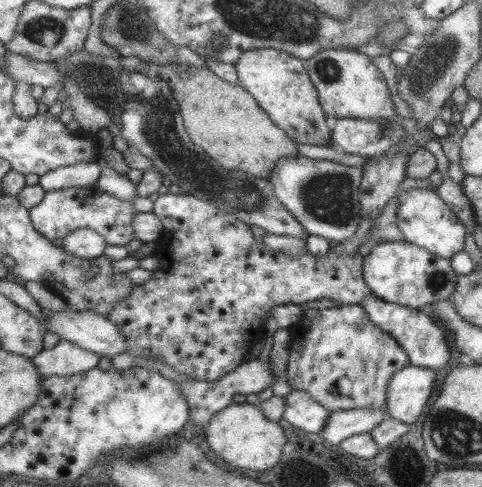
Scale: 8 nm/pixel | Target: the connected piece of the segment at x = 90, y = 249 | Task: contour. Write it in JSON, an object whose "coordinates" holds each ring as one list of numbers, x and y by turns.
{"coordinates":[[75,229,58,241,60,247,67,253,81,259,98,258,102,256,106,242,91,229]]}

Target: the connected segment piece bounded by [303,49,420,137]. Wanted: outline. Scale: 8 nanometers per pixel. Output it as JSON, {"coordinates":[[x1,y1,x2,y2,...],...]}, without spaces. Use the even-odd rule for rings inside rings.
{"coordinates":[[329,49,317,52,309,59,303,60,307,76,317,91,318,103,323,115,339,118,361,118,361,120,380,120,401,124,407,134,420,137,417,124,395,113,389,90,383,75,371,63,365,54,353,52,351,49]]}

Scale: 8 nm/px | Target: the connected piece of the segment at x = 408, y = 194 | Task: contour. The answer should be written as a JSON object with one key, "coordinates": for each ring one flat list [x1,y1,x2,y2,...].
{"coordinates":[[411,188,396,193,396,225,405,241,424,248,443,259,460,252,463,248,465,230,459,217,439,198,435,191]]}

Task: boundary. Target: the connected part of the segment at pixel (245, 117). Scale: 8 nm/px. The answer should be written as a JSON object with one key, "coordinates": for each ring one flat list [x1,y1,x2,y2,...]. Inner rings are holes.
{"coordinates":[[167,63,154,69,157,78,168,84,189,138,223,168,268,180,280,156,298,155,296,143,271,123,267,114,259,109,255,99,240,84,219,78,207,67]]}

